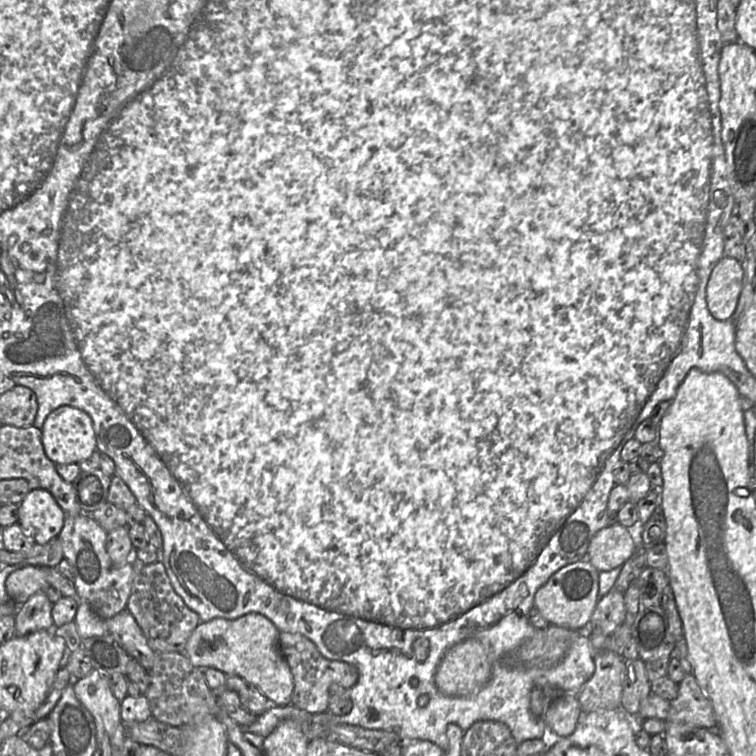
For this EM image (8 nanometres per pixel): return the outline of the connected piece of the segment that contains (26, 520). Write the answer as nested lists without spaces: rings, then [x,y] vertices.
[[[33,489],[19,504],[17,524],[36,544],[57,538],[64,519],[64,511],[47,490]]]

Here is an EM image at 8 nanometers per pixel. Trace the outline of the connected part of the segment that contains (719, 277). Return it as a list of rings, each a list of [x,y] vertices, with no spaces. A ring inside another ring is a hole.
[[[724,256],[713,268],[706,287],[711,315],[720,321],[733,320],[744,284],[742,262]]]

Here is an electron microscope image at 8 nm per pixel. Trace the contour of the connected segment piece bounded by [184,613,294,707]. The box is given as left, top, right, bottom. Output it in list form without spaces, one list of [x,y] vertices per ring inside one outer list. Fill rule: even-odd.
[[[249,613],[237,619],[215,618],[201,622],[191,633],[185,655],[197,668],[214,668],[225,675],[238,675],[258,688],[275,706],[291,704],[294,681],[279,649],[280,630],[265,616]]]

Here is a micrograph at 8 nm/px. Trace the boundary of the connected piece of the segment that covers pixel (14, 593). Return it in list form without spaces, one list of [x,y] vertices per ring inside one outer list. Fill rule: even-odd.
[[[25,565],[8,575],[5,588],[13,602],[22,604],[38,592],[49,588],[40,567],[42,566]]]

